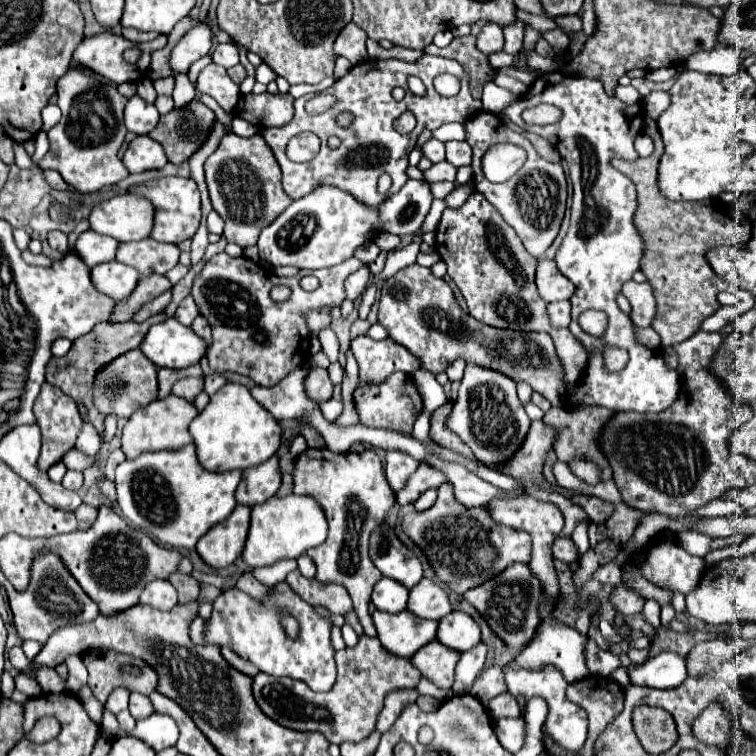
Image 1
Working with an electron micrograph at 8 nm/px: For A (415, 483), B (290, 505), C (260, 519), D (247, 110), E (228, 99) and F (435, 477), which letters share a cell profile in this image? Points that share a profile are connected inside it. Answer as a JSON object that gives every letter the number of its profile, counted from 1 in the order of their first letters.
{"A":1,"B":2,"C":2,"D":3,"E":4,"F":1}

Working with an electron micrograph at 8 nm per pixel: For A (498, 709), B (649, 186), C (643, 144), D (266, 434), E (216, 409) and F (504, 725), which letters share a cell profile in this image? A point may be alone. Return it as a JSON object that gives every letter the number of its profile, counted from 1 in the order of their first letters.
{"A":1,"B":2,"C":3,"D":4,"E":4,"F":5}

